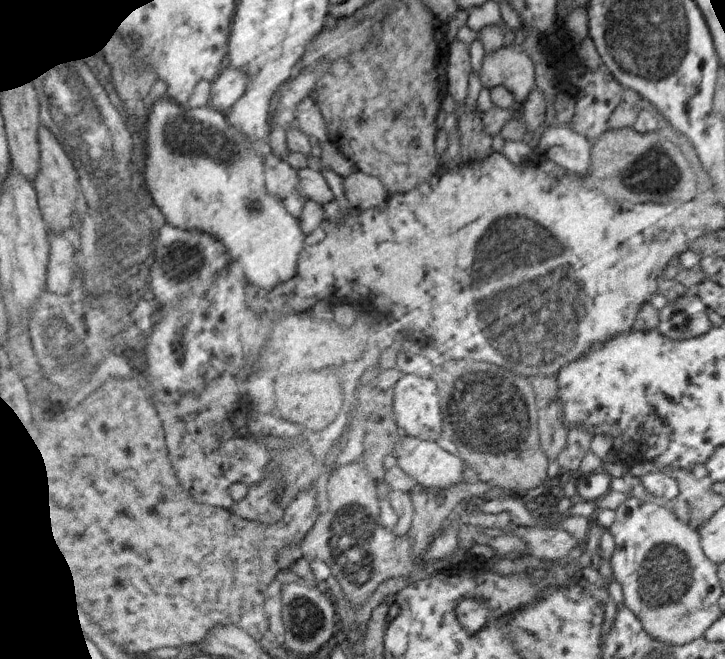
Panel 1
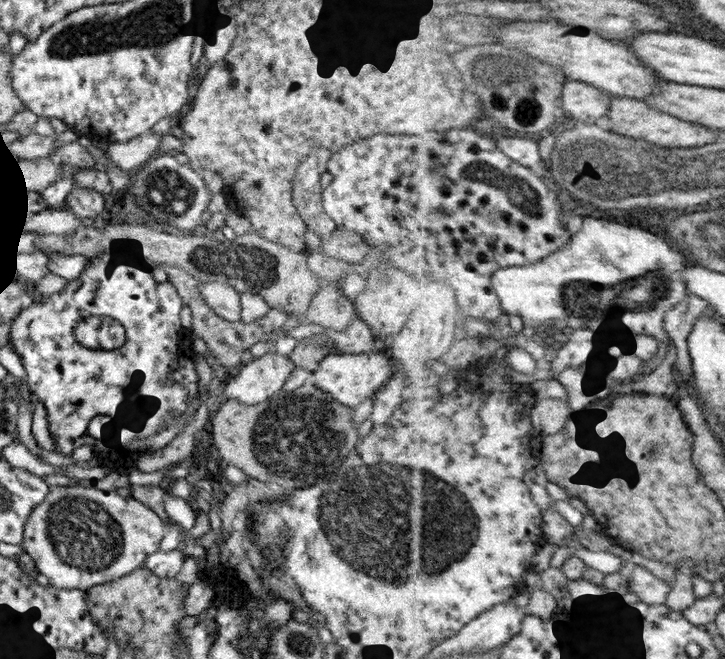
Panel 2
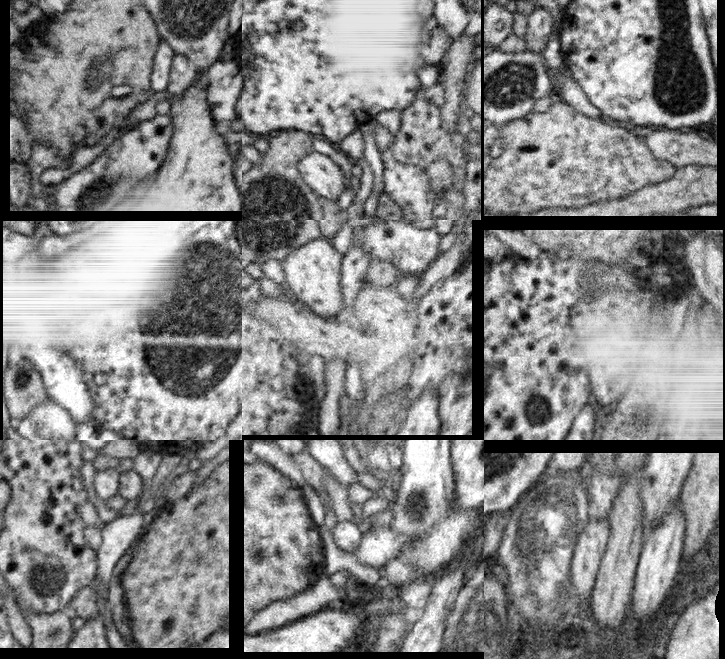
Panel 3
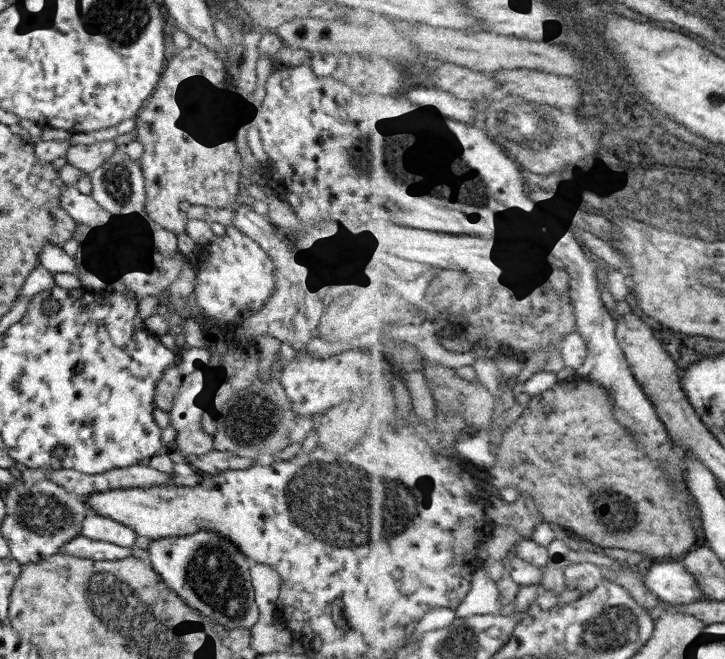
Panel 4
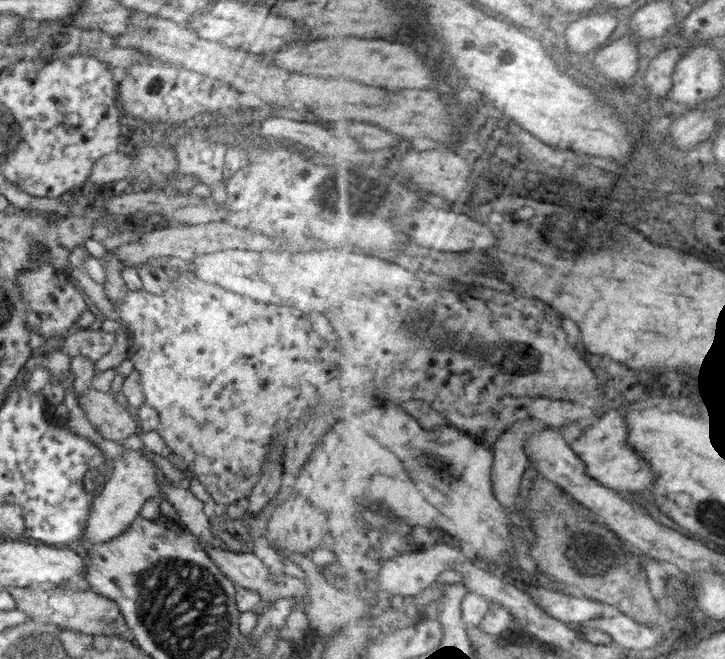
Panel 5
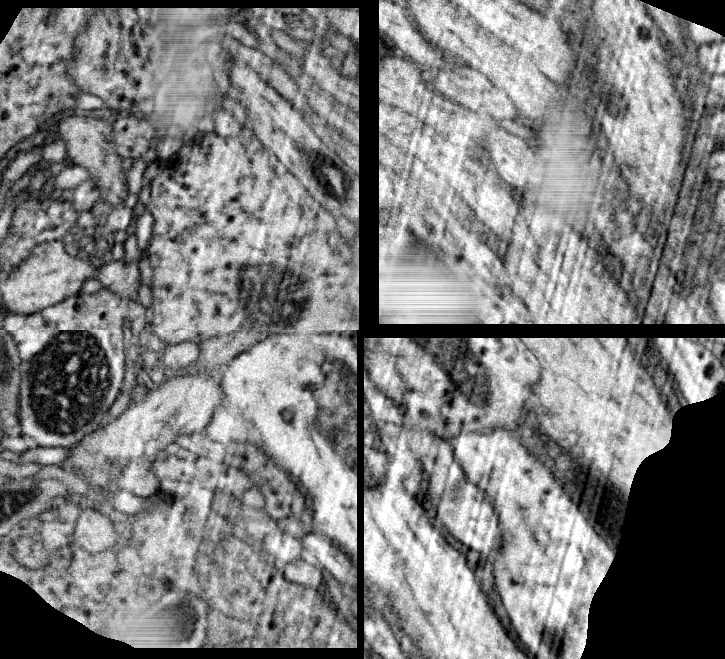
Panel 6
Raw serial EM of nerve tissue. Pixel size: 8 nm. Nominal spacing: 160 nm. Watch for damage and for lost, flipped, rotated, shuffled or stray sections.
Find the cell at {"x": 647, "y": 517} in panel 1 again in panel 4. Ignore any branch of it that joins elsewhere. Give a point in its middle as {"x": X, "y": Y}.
{"x": 40, "y": 516}

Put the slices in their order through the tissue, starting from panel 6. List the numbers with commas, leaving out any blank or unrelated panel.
6, 5, 4, 3, 2, 1

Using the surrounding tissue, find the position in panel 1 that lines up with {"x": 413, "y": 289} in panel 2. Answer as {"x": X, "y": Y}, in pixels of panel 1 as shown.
{"x": 310, "y": 367}

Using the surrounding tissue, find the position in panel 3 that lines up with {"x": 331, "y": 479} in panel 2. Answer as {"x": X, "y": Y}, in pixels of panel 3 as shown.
{"x": 239, "y": 256}

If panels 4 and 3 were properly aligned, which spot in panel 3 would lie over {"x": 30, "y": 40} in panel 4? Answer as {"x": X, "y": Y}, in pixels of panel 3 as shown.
{"x": 650, "y": 0}

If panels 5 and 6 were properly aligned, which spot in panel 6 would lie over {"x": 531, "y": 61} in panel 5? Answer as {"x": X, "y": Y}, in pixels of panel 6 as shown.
{"x": 690, "y": 152}

